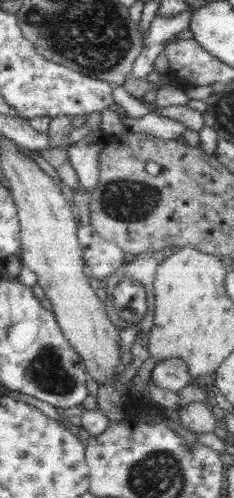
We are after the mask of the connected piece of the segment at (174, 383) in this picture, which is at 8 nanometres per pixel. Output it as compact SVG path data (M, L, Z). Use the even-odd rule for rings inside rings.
M177 357L159 361L152 370L151 380L157 382L162 389L174 391L174 393L193 382L189 374L189 366L185 364L185 360Z

